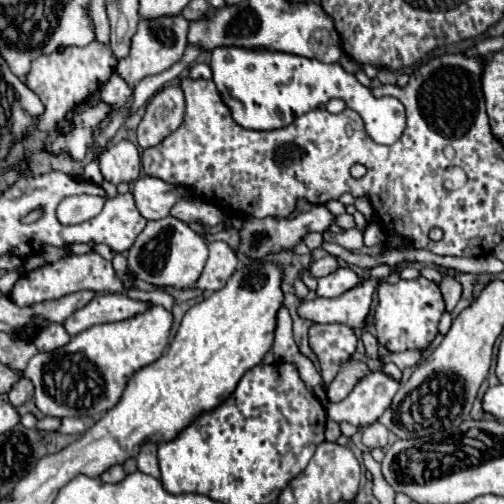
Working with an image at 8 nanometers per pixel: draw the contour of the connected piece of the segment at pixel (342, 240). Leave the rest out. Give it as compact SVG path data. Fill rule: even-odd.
M352 228L352 230L346 230L342 234L332 234L332 232L324 232L322 234L324 240L328 242L336 242L348 250L358 250L364 246L364 230L358 230L358 228Z

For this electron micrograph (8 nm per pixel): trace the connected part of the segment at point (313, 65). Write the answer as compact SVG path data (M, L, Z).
M216 48L212 52L210 66L214 72L214 84L218 86L222 100L232 110L232 118L248 130L284 128L298 116L326 104L332 98L344 100L348 108L362 116L366 132L374 142L394 144L406 128L404 106L396 98L374 98L372 92L338 62L324 64L320 60L270 50Z

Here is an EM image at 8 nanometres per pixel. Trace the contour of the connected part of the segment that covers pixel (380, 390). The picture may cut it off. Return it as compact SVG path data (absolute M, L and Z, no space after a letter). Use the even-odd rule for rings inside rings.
M370 372L354 390L336 404L326 406L326 414L334 422L350 422L352 426L368 426L376 422L392 404L400 384L384 372Z

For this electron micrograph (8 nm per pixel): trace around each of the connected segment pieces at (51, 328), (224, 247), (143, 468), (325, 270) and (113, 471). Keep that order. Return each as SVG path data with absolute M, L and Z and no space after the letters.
M50 322L46 328L42 328L42 332L38 332L38 336L32 342L38 348L38 352L54 352L56 348L68 344L70 336L66 334L62 324Z
M210 242L208 248L210 248L210 256L208 256L202 276L196 282L196 288L216 292L232 276L234 268L238 264L238 258L226 242Z
M146 442L140 448L138 454L138 470L144 474L150 474L154 478L160 478L160 470L158 470L158 458L156 458L156 444L154 442Z
M324 256L324 258L316 260L316 262L312 262L312 266L310 266L314 278L322 278L322 276L334 272L336 268L338 268L338 260L336 260L336 256Z
M114 464L114 466L110 466L106 472L102 472L102 480L104 482L110 482L110 484L116 484L116 482L120 482L120 480L124 480L124 476L126 476L126 472L122 470L122 466L120 464Z

